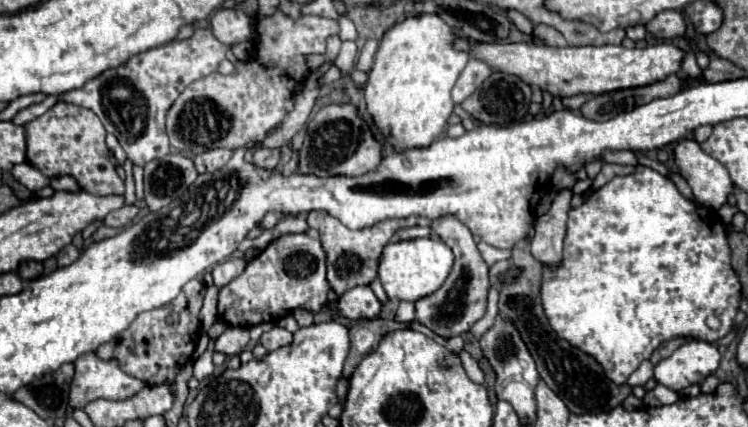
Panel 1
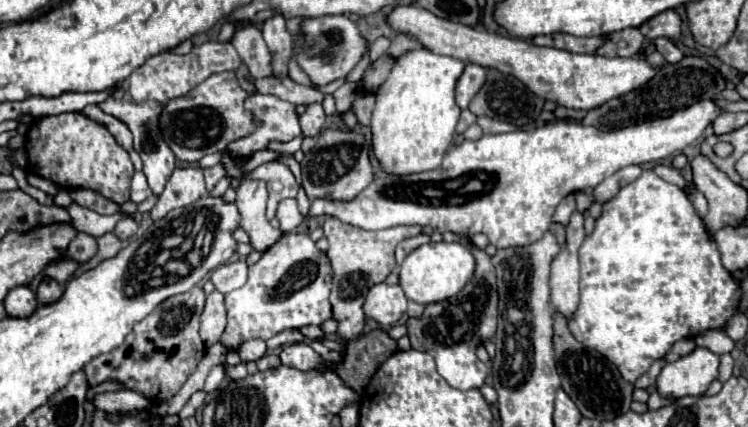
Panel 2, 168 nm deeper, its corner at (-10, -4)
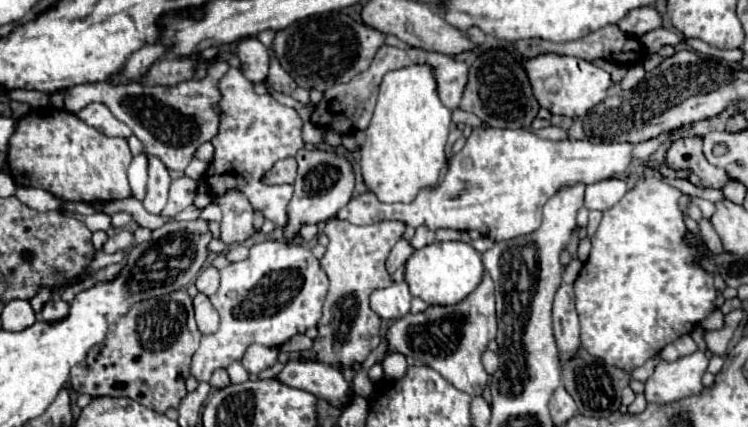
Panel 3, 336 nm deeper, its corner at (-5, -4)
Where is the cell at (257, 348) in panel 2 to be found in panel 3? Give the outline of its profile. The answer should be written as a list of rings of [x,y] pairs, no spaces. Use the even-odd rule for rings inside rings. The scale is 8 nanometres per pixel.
[[[251,345],[243,357],[243,367],[249,373],[261,373],[263,369],[271,367],[277,363],[279,357],[279,349],[277,347],[263,347],[263,345]]]

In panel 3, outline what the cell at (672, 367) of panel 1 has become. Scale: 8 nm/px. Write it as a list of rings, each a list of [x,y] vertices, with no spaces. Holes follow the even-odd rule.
[[[695,351],[673,363],[659,361],[655,373],[645,381],[645,399],[649,403],[675,403],[697,395],[703,389],[701,377],[705,371],[707,357],[703,351]]]

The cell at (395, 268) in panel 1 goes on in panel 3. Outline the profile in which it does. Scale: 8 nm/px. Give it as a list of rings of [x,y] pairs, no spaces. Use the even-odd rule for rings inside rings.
[[[441,241],[431,243],[413,255],[405,267],[405,281],[413,297],[421,297],[427,305],[455,305],[461,303],[483,279],[485,267],[481,253],[463,241]]]

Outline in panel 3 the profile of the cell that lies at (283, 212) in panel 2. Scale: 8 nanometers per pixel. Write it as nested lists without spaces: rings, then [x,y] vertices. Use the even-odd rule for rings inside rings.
[[[229,67],[229,71],[219,79],[221,101],[219,107],[219,135],[211,139],[215,153],[209,163],[203,181],[209,187],[209,193],[225,195],[235,189],[247,195],[253,211],[263,213],[265,219],[273,221],[277,227],[287,223],[287,203],[293,195],[293,185],[265,185],[265,173],[285,157],[295,157],[297,151],[305,145],[301,139],[303,121],[299,113],[291,107],[277,103],[271,95],[257,95],[253,91],[253,83],[243,77],[237,67]]]

